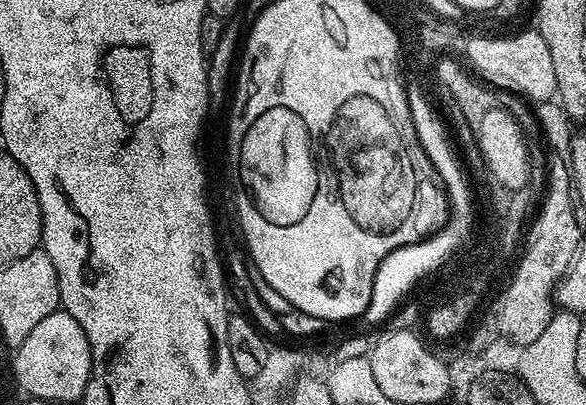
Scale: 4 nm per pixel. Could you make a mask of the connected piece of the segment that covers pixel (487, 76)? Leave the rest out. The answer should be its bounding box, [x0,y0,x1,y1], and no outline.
[468,32,556,103]

